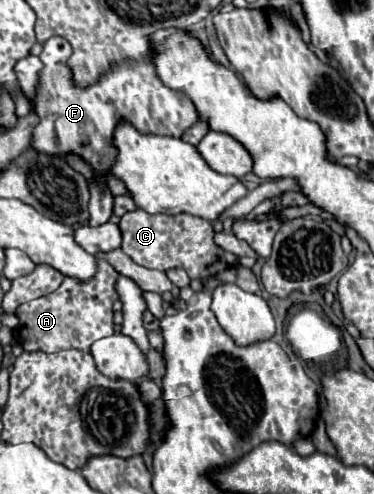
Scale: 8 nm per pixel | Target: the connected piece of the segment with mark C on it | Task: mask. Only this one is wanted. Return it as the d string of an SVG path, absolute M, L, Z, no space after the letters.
M140 208L126 212L118 228L122 232L122 252L128 254L136 264L152 268L152 270L170 270L170 268L184 268L190 278L204 278L206 276L206 292L212 292L220 282L214 280L212 276L216 272L222 272L226 266L236 266L238 268L238 278L236 284L242 290L248 292L258 292L258 280L252 274L250 268L238 266L238 258L220 246L214 244L212 240L212 224L204 218L196 218L190 214L148 214Z

